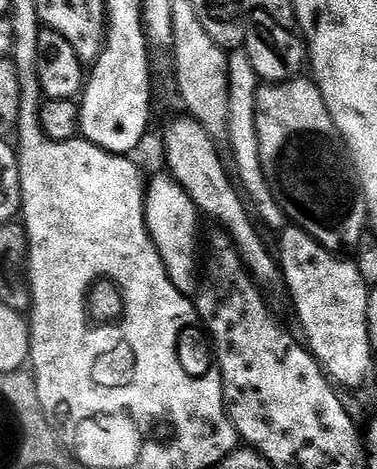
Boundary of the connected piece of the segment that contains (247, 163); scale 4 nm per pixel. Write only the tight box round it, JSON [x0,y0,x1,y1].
[228,52,286,227]

